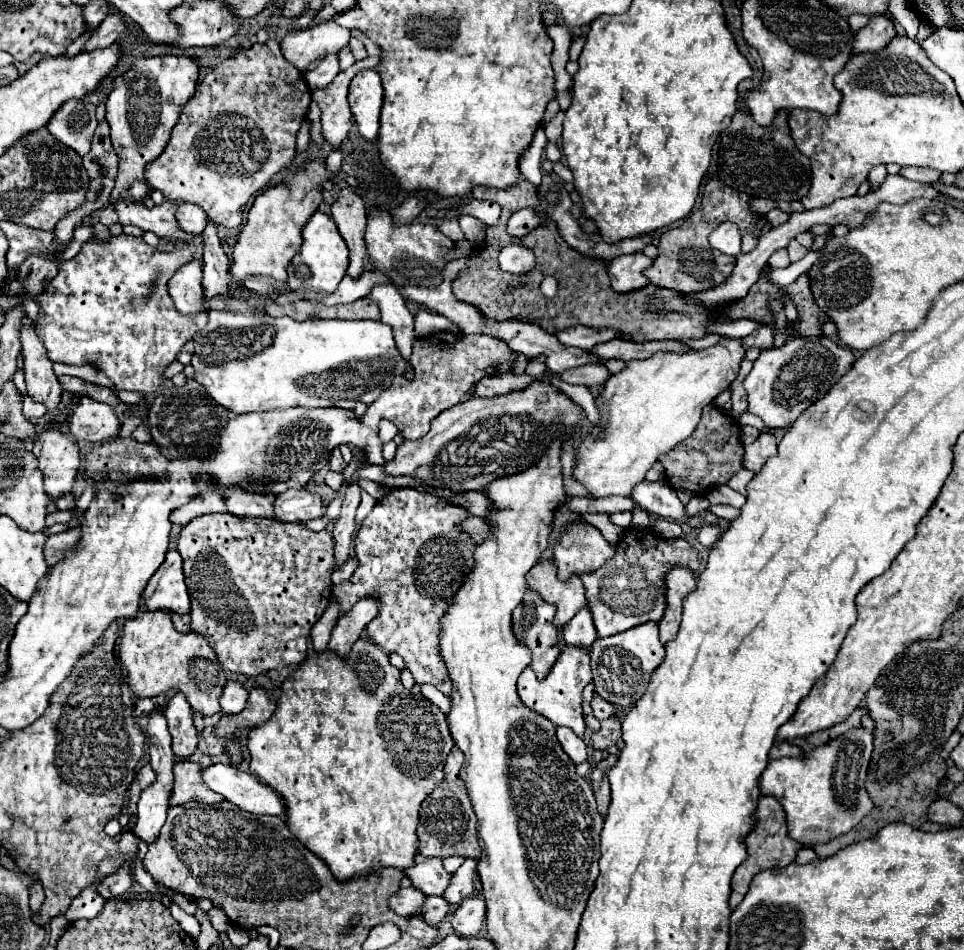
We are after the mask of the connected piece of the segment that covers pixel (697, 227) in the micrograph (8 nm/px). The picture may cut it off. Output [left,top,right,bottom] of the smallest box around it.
[644,180,760,294]

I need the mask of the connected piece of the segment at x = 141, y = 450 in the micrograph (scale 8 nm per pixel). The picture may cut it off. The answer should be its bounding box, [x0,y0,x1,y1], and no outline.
[82,438,168,476]

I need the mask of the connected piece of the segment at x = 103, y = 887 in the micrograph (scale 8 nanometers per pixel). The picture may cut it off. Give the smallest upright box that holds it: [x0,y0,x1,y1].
[98,860,132,900]

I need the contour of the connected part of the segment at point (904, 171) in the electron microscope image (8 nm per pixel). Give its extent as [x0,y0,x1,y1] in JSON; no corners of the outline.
[900,168,940,182]

